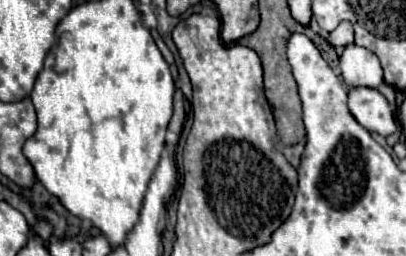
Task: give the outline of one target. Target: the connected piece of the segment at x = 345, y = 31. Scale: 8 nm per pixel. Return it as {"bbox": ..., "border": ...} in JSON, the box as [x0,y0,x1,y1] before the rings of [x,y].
{"bbox":[329,20,353,46],"border":[[[343,20],[331,34],[329,34],[329,42],[333,46],[347,46],[353,42],[353,24],[349,20]]]}

